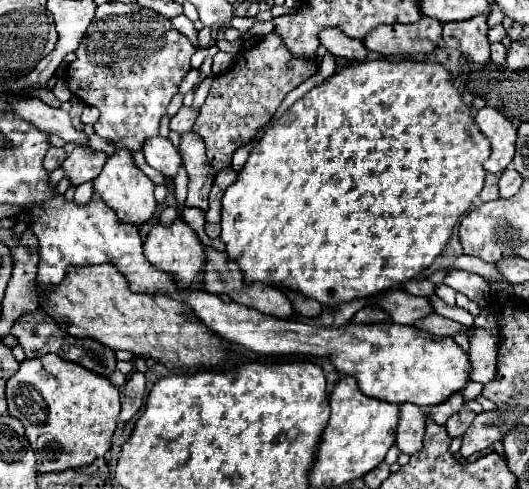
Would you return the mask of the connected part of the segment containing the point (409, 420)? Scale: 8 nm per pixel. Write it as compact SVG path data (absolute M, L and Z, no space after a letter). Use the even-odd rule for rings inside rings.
M400 404L400 422L396 432L396 446L406 454L416 454L426 434L426 418L414 404Z

